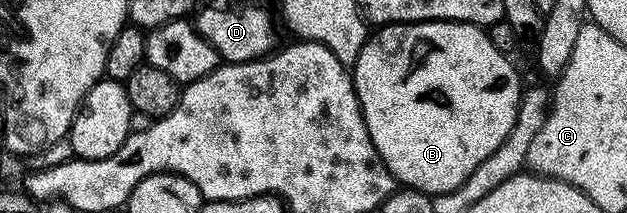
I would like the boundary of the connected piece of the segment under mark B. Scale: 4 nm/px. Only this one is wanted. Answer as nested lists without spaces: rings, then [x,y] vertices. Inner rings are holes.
[[[460,19],[455,20],[423,20],[412,24],[387,24],[376,29],[377,33],[366,39],[361,47],[361,53],[356,62],[351,66],[353,85],[357,91],[357,101],[361,104],[361,113],[367,126],[367,134],[379,154],[379,158],[387,166],[387,170],[393,175],[398,185],[406,188],[414,188],[420,192],[427,192],[435,197],[444,192],[455,190],[467,182],[472,172],[483,163],[489,155],[499,150],[501,144],[511,134],[515,126],[517,108],[523,93],[523,85],[513,69],[513,64],[508,55],[499,50],[491,42],[488,31],[484,27],[478,27],[476,23],[461,24]]]

